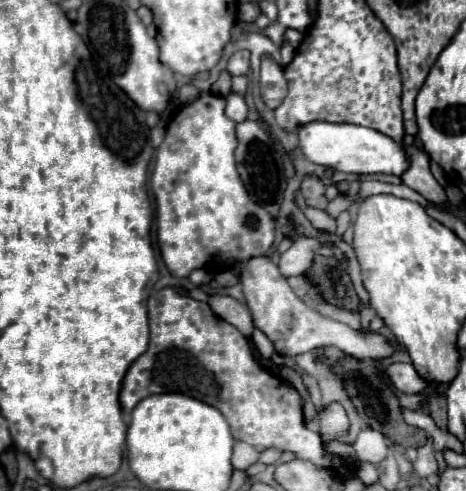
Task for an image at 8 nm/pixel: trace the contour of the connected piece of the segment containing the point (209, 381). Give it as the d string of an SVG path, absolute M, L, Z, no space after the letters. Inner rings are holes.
M162 288L148 298L150 344L148 350L128 368L120 406L128 420L132 408L150 394L180 392L202 400L222 412L228 420L234 440L252 444L256 450L276 448L294 452L324 470L344 474L348 466L324 452L322 438L304 428L302 398L294 386L274 378L252 354L250 342L228 322L218 318L206 302L180 296L174 288Z

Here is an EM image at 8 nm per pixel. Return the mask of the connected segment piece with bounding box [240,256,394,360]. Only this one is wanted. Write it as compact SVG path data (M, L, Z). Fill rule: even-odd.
M264 256L250 258L240 264L240 280L244 286L244 296L248 310L252 312L254 326L260 328L274 344L276 352L282 356L298 356L304 352L310 352L314 348L326 348L326 346L336 346L342 352L354 356L354 358L386 358L394 352L394 346L388 344L386 338L374 334L374 332L364 332L364 330L352 330L350 326L324 318L318 314L314 308L310 308L304 300L300 300L292 288L288 286L286 278L280 274L278 266Z

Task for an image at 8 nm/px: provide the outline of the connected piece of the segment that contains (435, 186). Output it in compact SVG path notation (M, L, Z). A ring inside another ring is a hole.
M410 146L406 150L406 154L408 154L408 160L410 160L410 168L408 168L408 172L402 174L404 184L410 186L412 190L416 190L418 194L422 194L434 206L448 204L448 196L446 196L444 188L430 174L428 154L422 152L422 150L418 150L418 148L414 148L414 146Z

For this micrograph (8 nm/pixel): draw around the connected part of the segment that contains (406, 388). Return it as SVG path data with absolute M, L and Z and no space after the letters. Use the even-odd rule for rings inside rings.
M390 364L386 368L386 374L398 392L418 394L426 388L426 382L418 376L412 364Z

